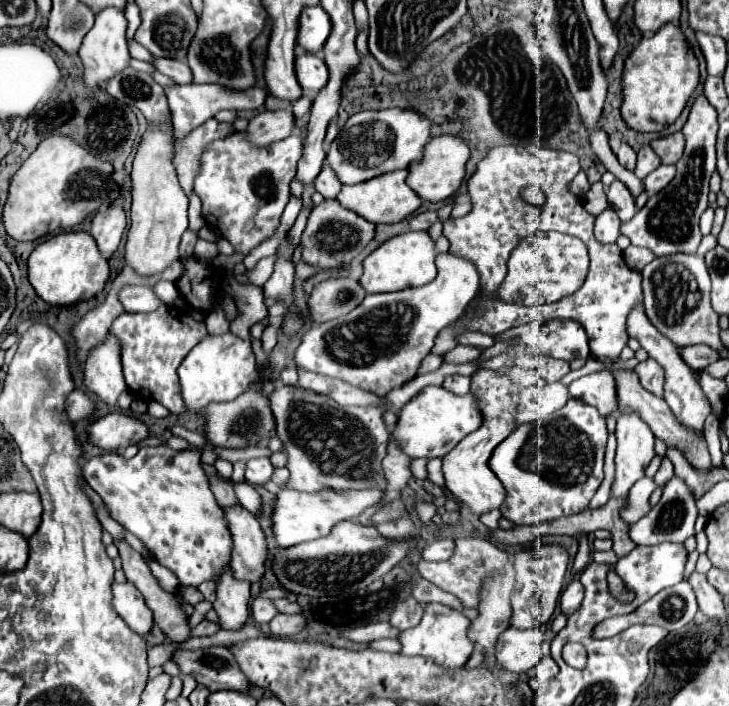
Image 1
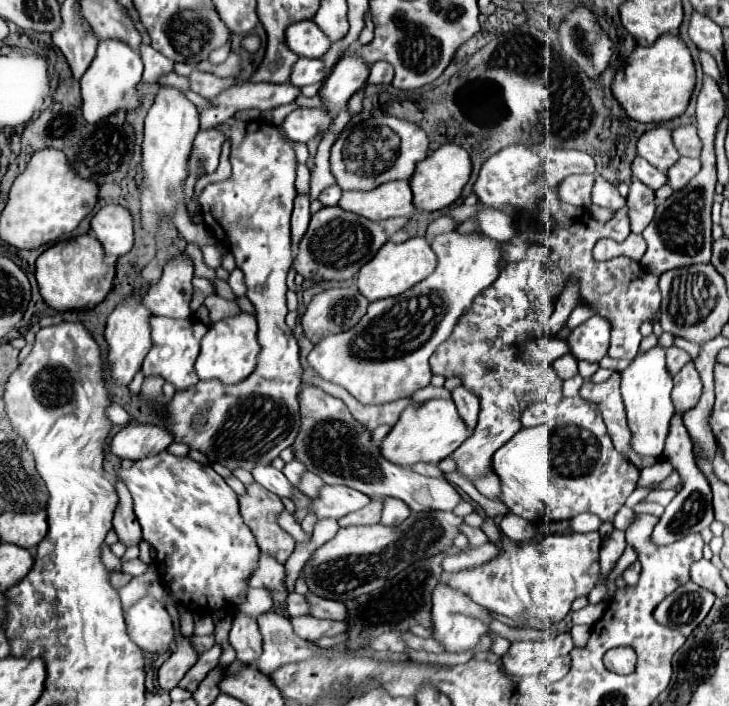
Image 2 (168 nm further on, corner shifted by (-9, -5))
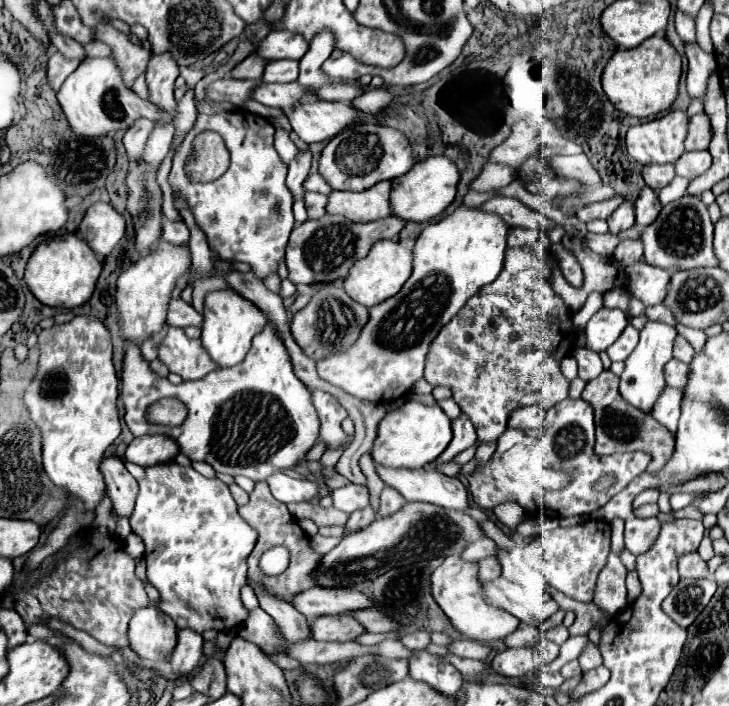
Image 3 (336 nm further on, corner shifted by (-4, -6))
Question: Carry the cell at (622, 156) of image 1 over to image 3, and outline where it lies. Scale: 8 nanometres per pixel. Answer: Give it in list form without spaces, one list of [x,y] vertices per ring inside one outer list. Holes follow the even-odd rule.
[[[664,164],[664,166],[644,166],[642,170],[642,176],[646,180],[646,184],[654,190],[654,192],[660,192],[666,184],[672,182],[672,178],[676,176],[674,172],[674,164]]]

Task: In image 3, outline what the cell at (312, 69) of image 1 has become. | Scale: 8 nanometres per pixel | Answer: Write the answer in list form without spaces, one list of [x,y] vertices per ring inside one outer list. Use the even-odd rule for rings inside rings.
[[[270,60],[264,66],[264,82],[294,82],[298,76],[298,60]]]

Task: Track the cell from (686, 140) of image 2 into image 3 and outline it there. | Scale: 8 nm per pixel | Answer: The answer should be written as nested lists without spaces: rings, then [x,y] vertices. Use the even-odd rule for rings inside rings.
[[[704,112],[692,116],[688,124],[688,138],[684,142],[686,150],[706,150],[710,140],[712,140],[712,128],[708,116]]]

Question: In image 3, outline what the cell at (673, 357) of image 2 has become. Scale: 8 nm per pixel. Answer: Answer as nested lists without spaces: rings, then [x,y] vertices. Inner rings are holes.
[[[678,336],[678,338],[674,340],[674,358],[678,358],[678,360],[682,360],[682,362],[688,364],[688,360],[692,360],[692,356],[694,356],[692,344],[690,344],[686,338]]]

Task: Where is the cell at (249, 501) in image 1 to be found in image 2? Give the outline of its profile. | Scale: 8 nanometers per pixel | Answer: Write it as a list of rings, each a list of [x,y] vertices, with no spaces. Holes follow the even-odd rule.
[[[281,511],[279,517],[277,517],[277,523],[279,523],[281,529],[285,529],[289,535],[293,535],[293,539],[295,539],[297,543],[307,543],[307,541],[309,541],[309,535],[303,533],[301,525],[295,523],[295,519],[293,519],[293,515],[291,515],[289,511]]]

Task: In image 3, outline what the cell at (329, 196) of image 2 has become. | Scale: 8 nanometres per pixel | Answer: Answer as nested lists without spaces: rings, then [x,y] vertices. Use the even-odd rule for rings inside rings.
[[[306,192],[306,210],[308,210],[308,218],[310,220],[318,220],[326,214],[324,206],[326,206],[326,196],[316,194],[316,192]]]

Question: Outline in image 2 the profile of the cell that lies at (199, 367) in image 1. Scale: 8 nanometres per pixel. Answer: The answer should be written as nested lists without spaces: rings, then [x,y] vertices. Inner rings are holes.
[[[241,313],[237,317],[217,321],[209,327],[201,341],[201,353],[195,361],[195,373],[199,381],[219,379],[223,385],[235,385],[251,375],[257,365],[259,349],[261,347],[257,343],[257,321],[253,315]]]

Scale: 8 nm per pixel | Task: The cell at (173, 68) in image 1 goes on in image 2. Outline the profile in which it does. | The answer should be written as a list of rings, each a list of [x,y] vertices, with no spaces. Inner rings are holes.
[[[193,69],[191,75],[189,75],[189,89],[195,91],[197,95],[205,97],[205,99],[219,95],[229,85],[233,85],[233,79],[217,79],[215,75],[209,75],[209,73],[203,73],[203,71]]]

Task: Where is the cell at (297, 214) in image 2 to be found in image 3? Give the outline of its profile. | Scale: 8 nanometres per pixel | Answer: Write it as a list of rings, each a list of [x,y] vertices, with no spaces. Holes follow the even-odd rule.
[[[300,150],[298,156],[288,164],[288,178],[286,178],[286,184],[288,184],[288,188],[292,190],[292,194],[294,194],[296,200],[300,200],[302,194],[304,194],[302,182],[304,182],[304,178],[308,176],[310,162],[312,162],[310,150]]]

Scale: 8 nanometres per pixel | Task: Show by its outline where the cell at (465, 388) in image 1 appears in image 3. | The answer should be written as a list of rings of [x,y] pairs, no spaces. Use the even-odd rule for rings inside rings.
[[[460,416],[458,420],[454,420],[454,422],[452,422],[452,432],[454,432],[452,442],[450,442],[448,448],[432,462],[432,468],[440,466],[440,464],[452,462],[454,456],[458,456],[460,452],[464,452],[466,448],[470,448],[470,446],[476,444],[476,430],[474,430],[472,422],[468,420],[468,416]]]

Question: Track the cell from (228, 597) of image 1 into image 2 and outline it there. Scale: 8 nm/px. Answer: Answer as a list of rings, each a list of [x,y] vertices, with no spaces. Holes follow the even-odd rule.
[[[237,613],[233,617],[229,643],[237,651],[237,659],[245,663],[253,663],[261,655],[261,633],[259,633],[257,619],[245,613]]]

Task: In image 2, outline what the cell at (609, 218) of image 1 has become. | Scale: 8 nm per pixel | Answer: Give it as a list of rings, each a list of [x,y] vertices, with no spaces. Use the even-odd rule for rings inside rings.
[[[597,177],[597,183],[593,185],[593,195],[591,195],[595,205],[607,207],[613,213],[617,213],[621,207],[625,207],[625,199],[619,195],[617,187],[607,183],[603,177]]]

